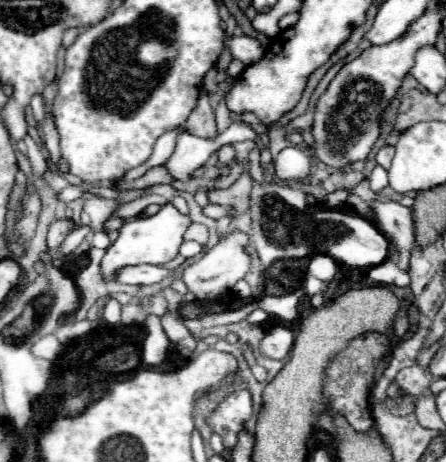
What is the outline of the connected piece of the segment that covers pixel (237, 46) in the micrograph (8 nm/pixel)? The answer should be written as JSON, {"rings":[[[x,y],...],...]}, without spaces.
{"rings":[[[226,36],[224,46],[228,48],[230,56],[244,62],[244,64],[254,64],[264,56],[264,46],[250,38],[250,36]]]}

